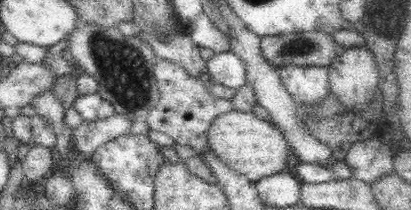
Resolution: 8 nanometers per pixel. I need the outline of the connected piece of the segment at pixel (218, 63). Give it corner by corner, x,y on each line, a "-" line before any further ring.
231,50
215,53
206,63
207,73
212,80
235,90
246,83
244,62

